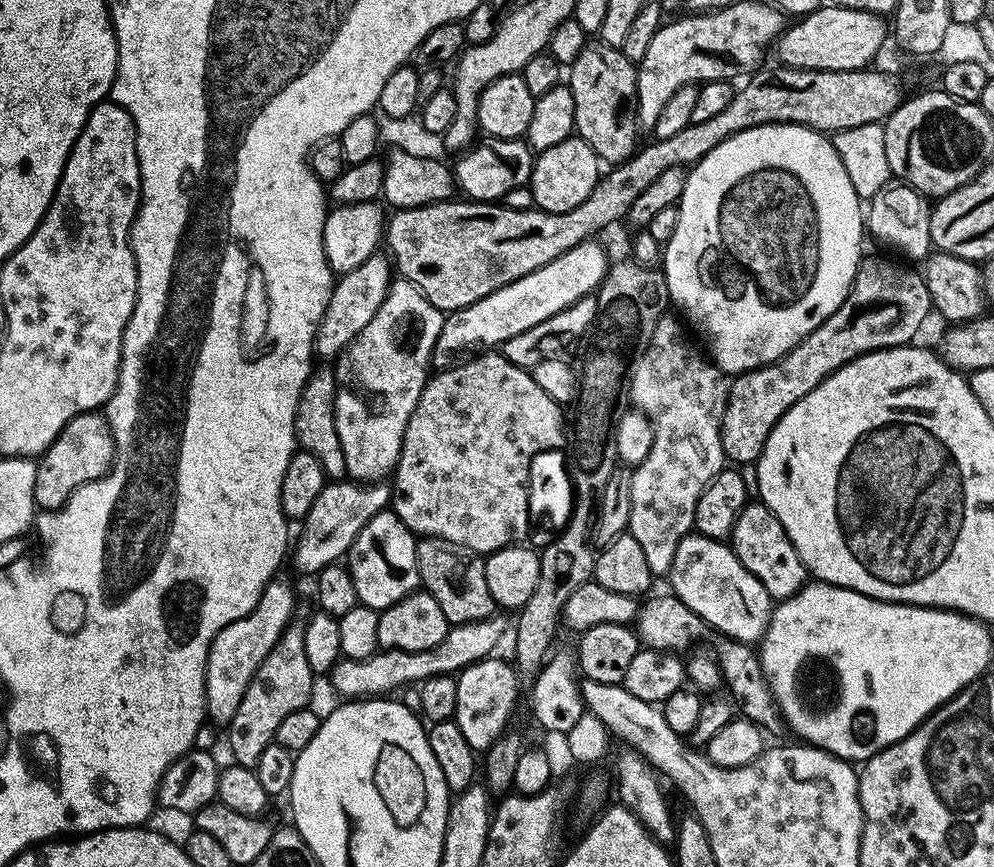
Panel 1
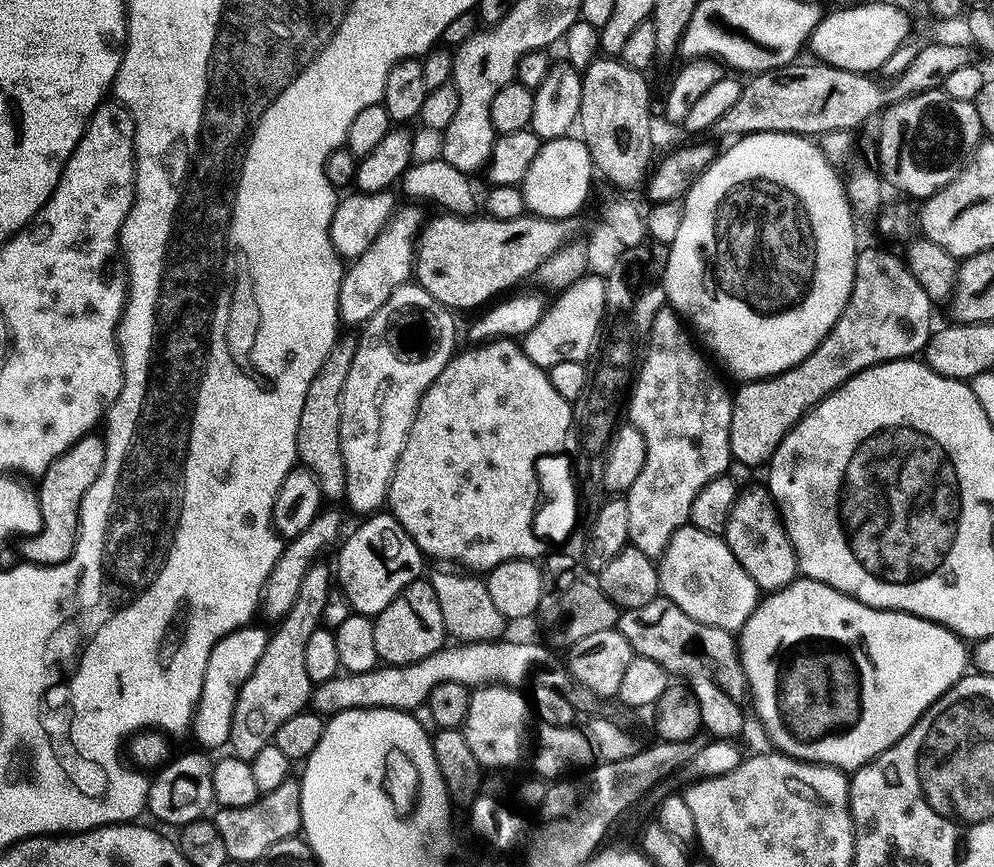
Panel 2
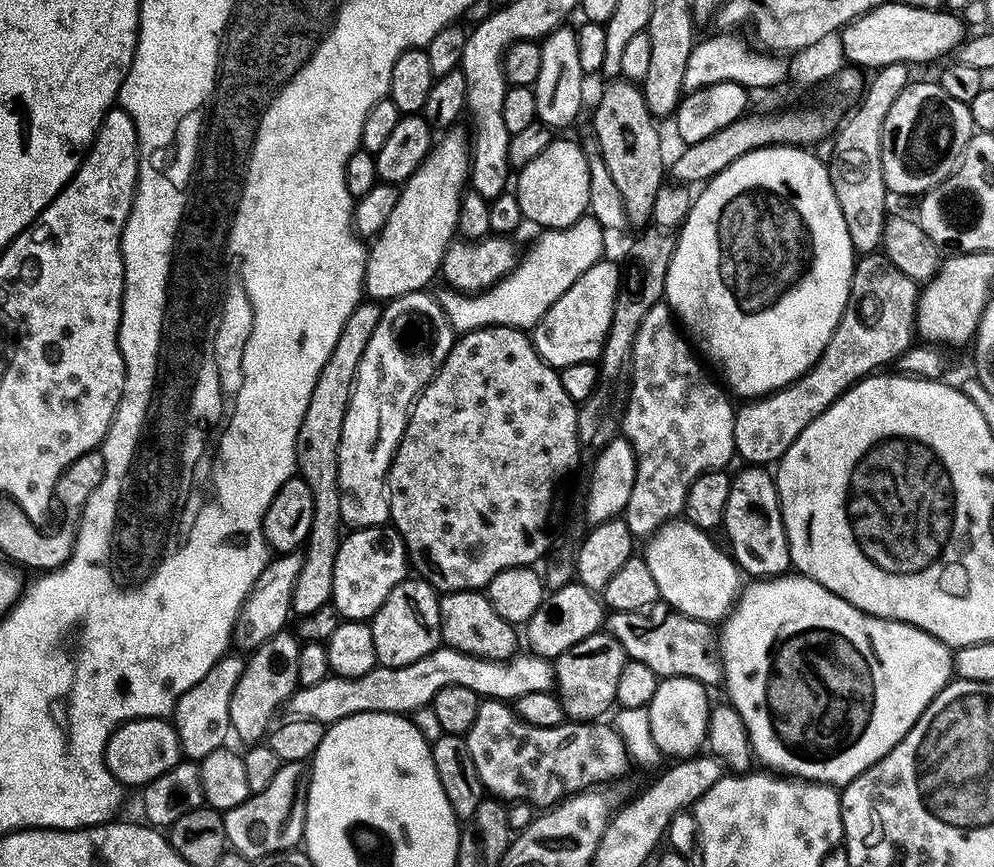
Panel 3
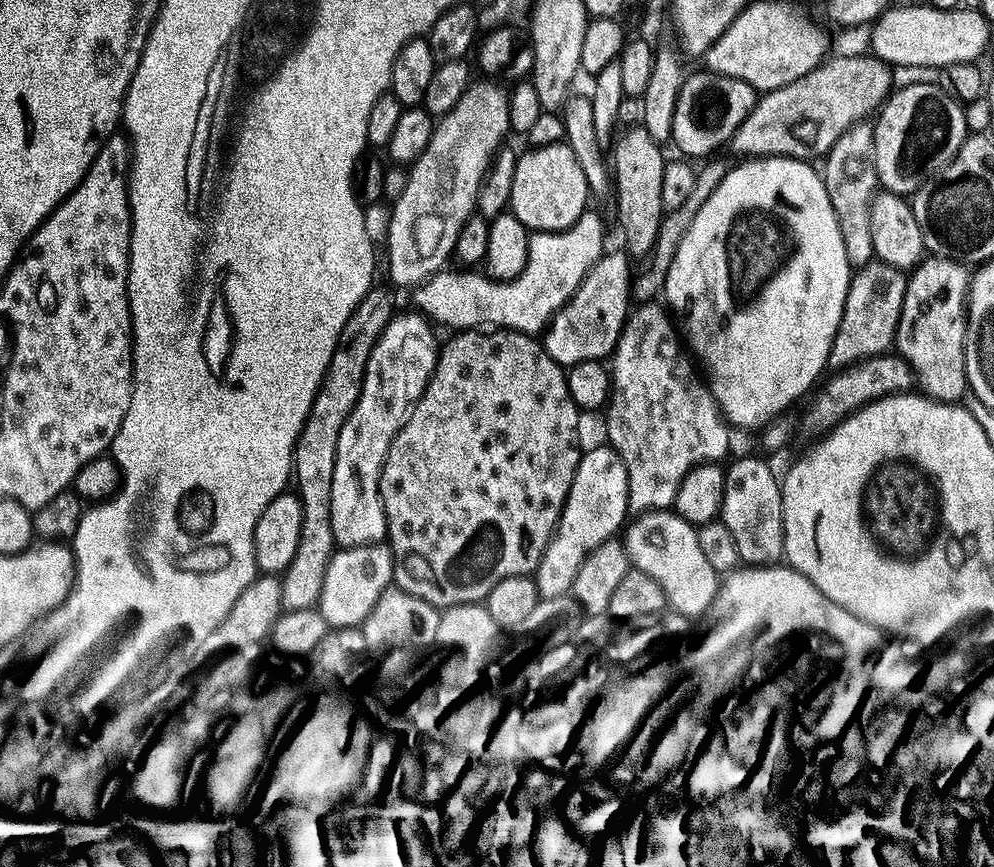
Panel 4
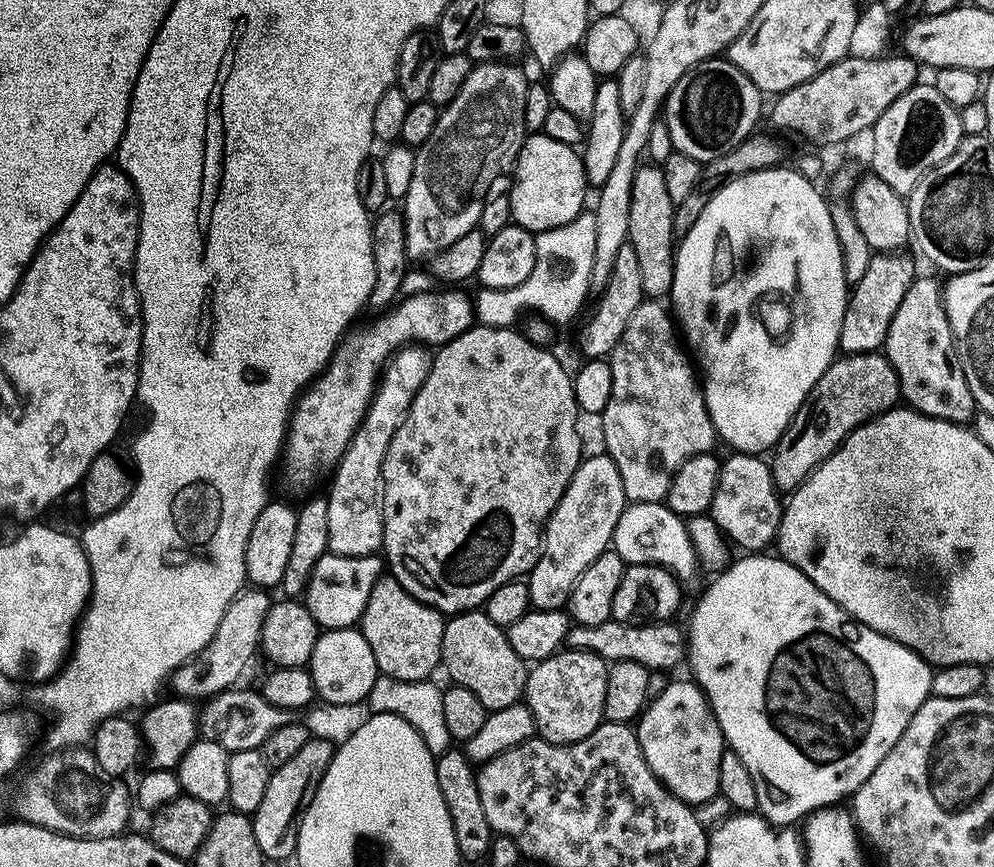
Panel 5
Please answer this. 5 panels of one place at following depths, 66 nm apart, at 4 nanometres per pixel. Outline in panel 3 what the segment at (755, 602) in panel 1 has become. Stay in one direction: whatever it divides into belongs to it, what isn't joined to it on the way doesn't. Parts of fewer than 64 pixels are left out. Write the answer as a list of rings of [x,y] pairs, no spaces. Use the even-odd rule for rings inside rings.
[[[677,518],[647,541],[648,549],[645,552],[643,549],[642,558],[650,566],[654,582],[658,582],[660,598],[665,605],[691,619],[716,626],[727,620],[737,607],[742,595],[742,573],[735,559],[712,539],[709,533]]]

